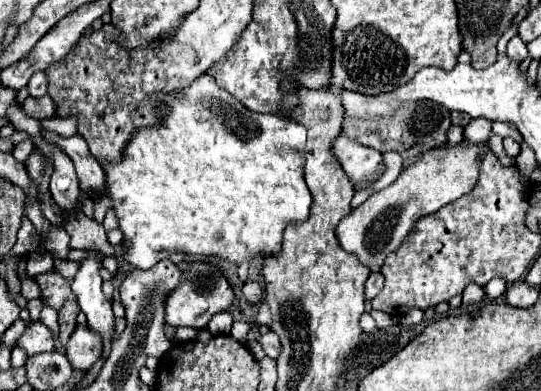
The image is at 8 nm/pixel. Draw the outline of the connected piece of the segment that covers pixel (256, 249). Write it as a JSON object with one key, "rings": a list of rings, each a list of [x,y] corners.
{"rings":[[[202,75],[198,77],[198,81],[194,81],[194,85],[190,85],[190,89],[184,89],[178,97],[164,97],[158,95],[160,101],[164,101],[168,105],[168,115],[162,117],[162,123],[156,127],[142,127],[134,133],[130,145],[124,151],[124,159],[122,163],[114,163],[114,165],[104,165],[106,171],[106,189],[108,195],[114,201],[114,211],[116,217],[120,221],[120,229],[124,233],[124,245],[126,245],[126,255],[124,259],[138,269],[150,269],[152,265],[156,265],[162,259],[168,259],[172,253],[194,253],[194,255],[204,255],[204,257],[222,257],[234,265],[240,265],[242,261],[256,261],[262,263],[266,257],[270,255],[278,255],[282,251],[282,233],[286,229],[288,223],[302,223],[310,217],[310,205],[312,205],[312,195],[308,191],[308,185],[304,181],[304,147],[306,147],[306,129],[304,125],[288,119],[288,117],[280,117],[280,115],[262,115],[262,113],[254,113],[244,109],[242,103],[234,101],[234,97],[230,97],[230,93],[226,93],[224,89],[218,89],[218,85],[214,83],[214,79],[210,75]]]}

